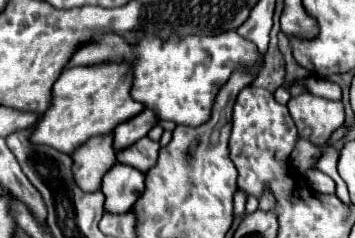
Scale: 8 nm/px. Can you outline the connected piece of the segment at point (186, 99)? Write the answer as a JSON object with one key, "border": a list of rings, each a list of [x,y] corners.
{"border":[[[224,32],[220,36],[188,36],[188,38],[176,38],[172,36],[168,42],[162,42],[156,36],[144,36],[140,44],[130,46],[124,42],[122,36],[118,34],[104,34],[100,38],[100,42],[92,42],[82,46],[72,62],[68,64],[68,68],[72,66],[90,66],[90,64],[100,64],[100,62],[120,62],[120,60],[128,60],[134,66],[134,88],[132,88],[132,98],[142,102],[146,108],[152,108],[162,120],[172,120],[176,124],[186,124],[186,126],[200,126],[208,120],[214,98],[218,94],[218,90],[222,88],[222,84],[228,80],[228,76],[236,70],[236,68],[244,68],[244,66],[252,66],[256,60],[260,58],[256,46],[248,40],[244,40],[242,36],[238,36],[236,32]]]}

